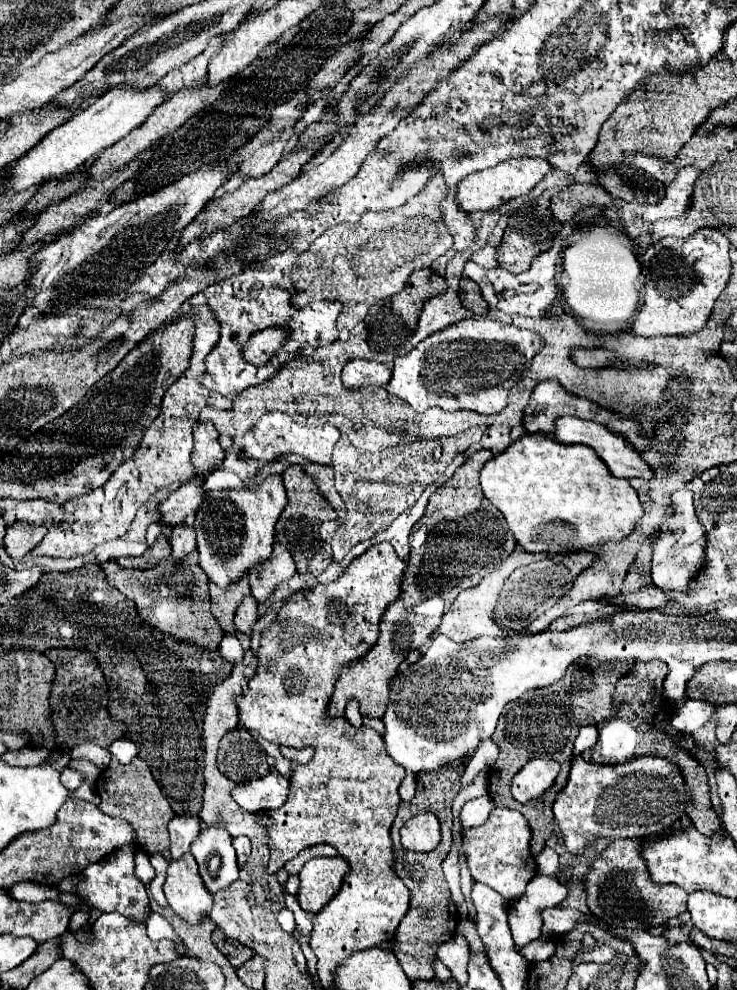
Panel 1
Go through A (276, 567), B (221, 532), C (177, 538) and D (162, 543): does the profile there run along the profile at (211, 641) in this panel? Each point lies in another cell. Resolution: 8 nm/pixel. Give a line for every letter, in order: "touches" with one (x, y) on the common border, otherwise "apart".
A: apart
B: touches (201, 566)
C: touches (184, 556)
D: touches (140, 568)

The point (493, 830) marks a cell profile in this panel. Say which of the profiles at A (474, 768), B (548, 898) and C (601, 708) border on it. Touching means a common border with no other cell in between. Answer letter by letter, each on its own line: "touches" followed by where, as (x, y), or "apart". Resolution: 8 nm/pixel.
A: apart
B: touches (524, 889)
C: touches (527, 822)

